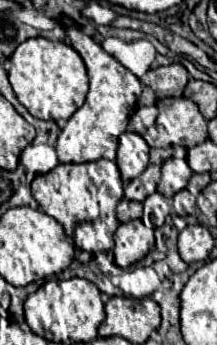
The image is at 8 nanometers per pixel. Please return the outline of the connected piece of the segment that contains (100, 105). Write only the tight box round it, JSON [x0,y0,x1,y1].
[57,17,141,163]

